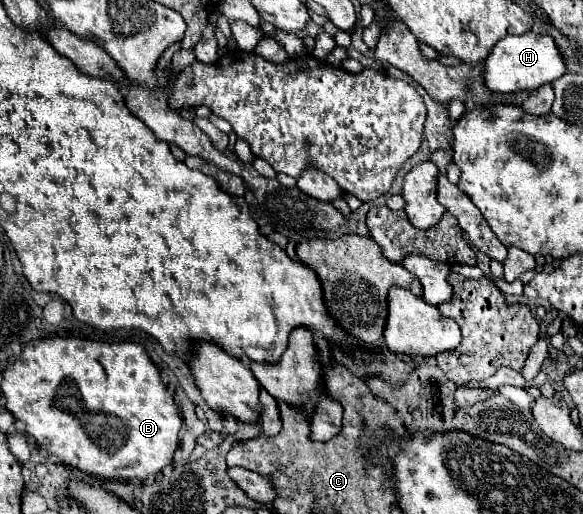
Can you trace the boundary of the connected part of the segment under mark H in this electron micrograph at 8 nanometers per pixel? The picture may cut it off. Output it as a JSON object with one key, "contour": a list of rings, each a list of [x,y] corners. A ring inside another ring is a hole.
{"contour":[[[525,32],[519,36],[505,36],[499,40],[489,56],[483,60],[483,82],[491,92],[511,94],[517,90],[531,92],[547,82],[557,80],[565,74],[565,62],[555,46],[555,40],[547,34]]]}

